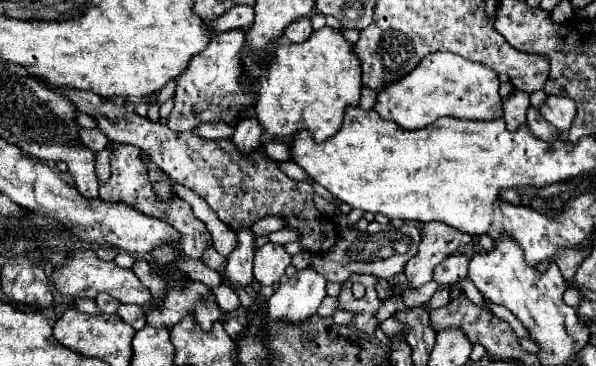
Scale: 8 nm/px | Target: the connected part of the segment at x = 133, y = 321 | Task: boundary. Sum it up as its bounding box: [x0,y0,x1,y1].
[118,305,146,331]

